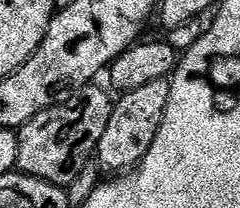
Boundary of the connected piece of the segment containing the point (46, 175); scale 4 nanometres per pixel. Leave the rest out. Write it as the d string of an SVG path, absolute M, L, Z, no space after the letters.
M96 87L80 89L66 103L42 110L42 114L30 118L30 122L20 127L16 168L23 175L67 189L86 166L93 163L98 142L102 142L102 134L106 134L106 122L110 122L114 103L113 97L108 97L102 89Z

